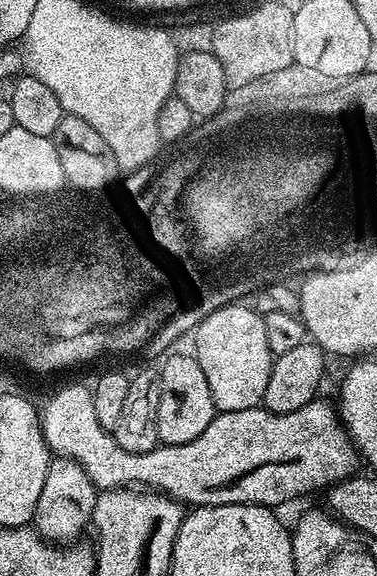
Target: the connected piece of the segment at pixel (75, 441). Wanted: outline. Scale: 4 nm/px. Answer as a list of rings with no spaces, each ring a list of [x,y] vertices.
[[[86,384],[68,385],[60,389],[39,414],[40,431],[49,450],[57,457],[69,457],[84,468],[97,490],[123,489],[125,487],[143,487],[171,497],[188,507],[202,505],[267,505],[277,507],[292,501],[295,497],[304,497],[315,489],[327,490],[339,481],[353,476],[357,472],[358,454],[356,446],[348,437],[348,432],[340,424],[340,414],[323,399],[306,403],[298,411],[289,413],[271,413],[269,409],[257,407],[246,411],[220,411],[215,419],[190,443],[181,445],[157,444],[154,451],[130,453],[118,447],[115,436],[103,429],[94,415],[92,390]]]

